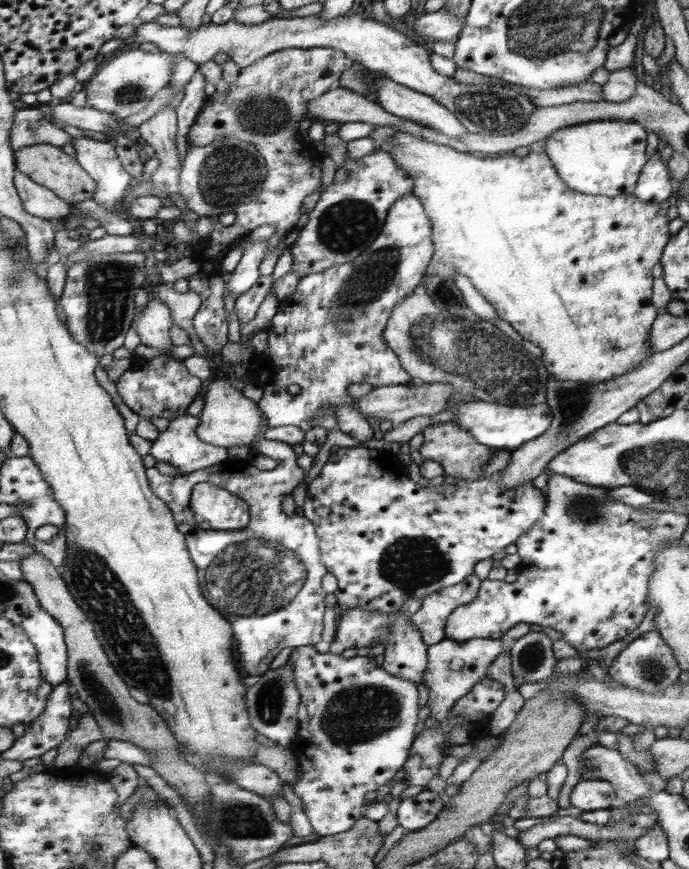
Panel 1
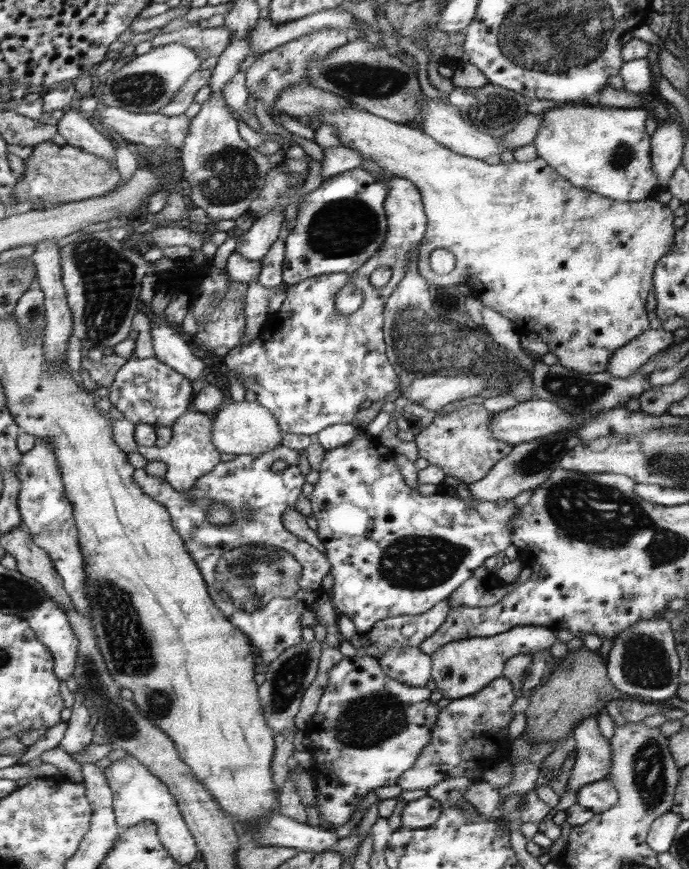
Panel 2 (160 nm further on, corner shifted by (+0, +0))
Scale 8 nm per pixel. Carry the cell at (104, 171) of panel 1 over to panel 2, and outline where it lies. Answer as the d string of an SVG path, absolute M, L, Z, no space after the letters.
M76 104L65 111L56 127L58 134L66 140L68 145L83 148L86 152L94 153L112 164L116 162L114 155L116 143L102 136L101 132L96 130L95 123Z

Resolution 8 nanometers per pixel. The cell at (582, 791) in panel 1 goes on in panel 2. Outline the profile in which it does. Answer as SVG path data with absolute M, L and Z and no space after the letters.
M604 779L582 785L576 796L580 806L596 814L613 808L618 802L619 792L610 781Z

